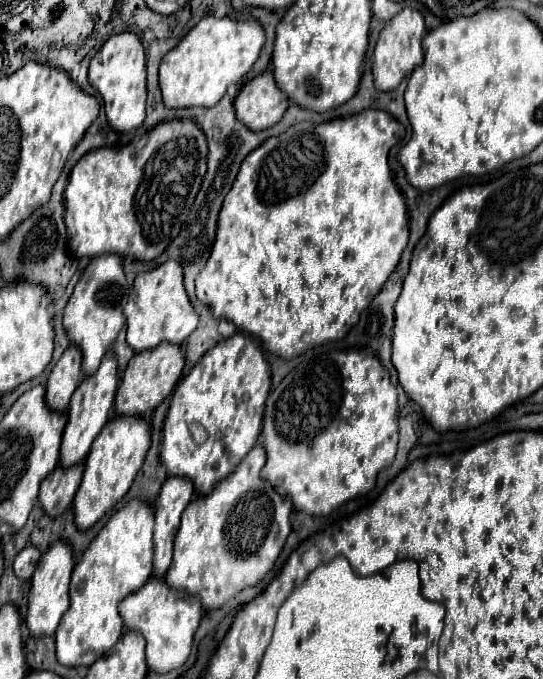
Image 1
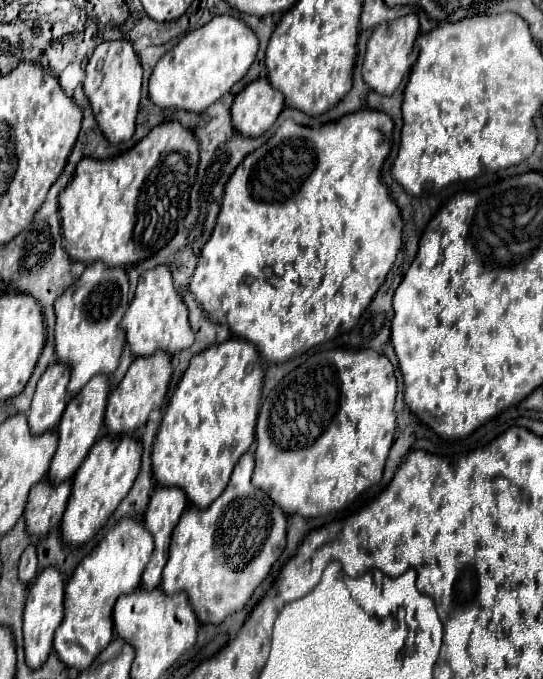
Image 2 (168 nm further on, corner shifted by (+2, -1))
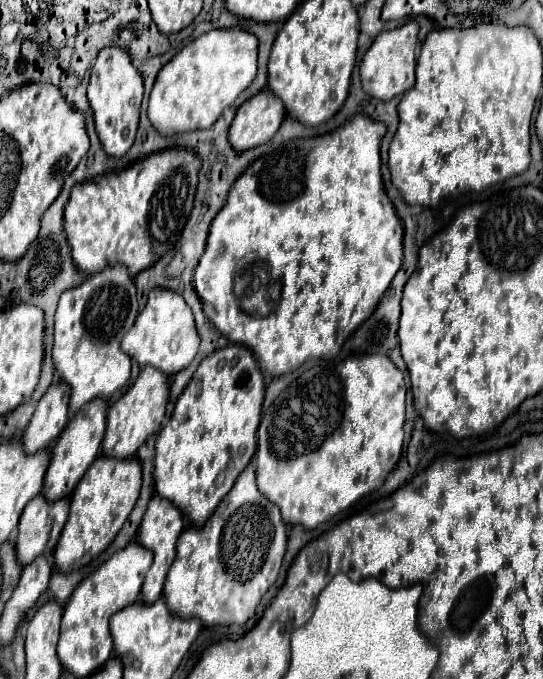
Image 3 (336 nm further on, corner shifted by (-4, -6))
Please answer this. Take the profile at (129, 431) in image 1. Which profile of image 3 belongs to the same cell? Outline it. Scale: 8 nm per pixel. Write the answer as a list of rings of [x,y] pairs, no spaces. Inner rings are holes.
[[[106,455],[96,457],[88,473],[76,485],[70,499],[70,515],[64,525],[62,537],[54,551],[54,565],[62,573],[84,567],[92,557],[104,551],[116,533],[122,529],[128,519],[138,493],[142,487],[142,465],[136,457],[130,459],[112,459]]]

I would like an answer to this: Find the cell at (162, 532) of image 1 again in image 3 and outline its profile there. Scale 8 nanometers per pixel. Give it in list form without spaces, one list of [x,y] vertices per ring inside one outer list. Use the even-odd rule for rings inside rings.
[[[154,495],[152,501],[148,503],[148,509],[144,513],[144,519],[142,519],[142,525],[140,525],[140,531],[138,531],[140,545],[144,545],[146,549],[150,549],[154,553],[154,563],[152,563],[148,575],[146,575],[144,585],[142,585],[142,597],[144,597],[146,603],[152,603],[152,601],[162,597],[164,579],[166,579],[166,573],[168,573],[170,565],[174,563],[176,541],[178,541],[178,535],[182,533],[182,529],[184,529],[184,513],[180,509],[176,509],[176,505],[172,505],[170,501],[164,501],[164,497]]]

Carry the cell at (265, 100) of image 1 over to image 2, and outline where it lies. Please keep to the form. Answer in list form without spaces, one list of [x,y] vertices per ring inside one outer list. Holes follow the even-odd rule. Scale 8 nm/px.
[[[266,78],[250,82],[232,104],[232,126],[248,138],[262,136],[284,108],[284,96]]]

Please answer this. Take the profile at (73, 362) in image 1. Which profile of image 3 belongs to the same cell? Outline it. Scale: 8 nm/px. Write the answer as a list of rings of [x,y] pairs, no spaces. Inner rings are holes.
[[[60,381],[48,387],[24,431],[22,443],[26,453],[36,453],[38,449],[50,447],[50,443],[58,439],[68,423],[68,401],[70,387],[66,383]]]

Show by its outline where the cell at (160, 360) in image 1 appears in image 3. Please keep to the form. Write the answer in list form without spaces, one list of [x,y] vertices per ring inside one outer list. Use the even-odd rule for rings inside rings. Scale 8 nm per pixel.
[[[144,367],[132,387],[108,409],[106,417],[106,435],[104,435],[104,455],[114,459],[134,457],[138,447],[160,429],[160,423],[166,413],[166,403],[170,395],[170,381],[164,373],[152,367]]]

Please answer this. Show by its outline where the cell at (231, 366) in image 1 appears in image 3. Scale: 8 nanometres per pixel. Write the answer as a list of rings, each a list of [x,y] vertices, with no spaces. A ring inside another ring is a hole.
[[[226,345],[204,357],[196,369],[192,381],[186,385],[184,393],[178,397],[174,413],[168,425],[160,431],[156,439],[156,459],[154,459],[154,487],[156,493],[176,507],[180,507],[188,519],[196,525],[204,525],[206,519],[216,511],[216,505],[228,495],[238,475],[250,463],[256,451],[256,431],[262,417],[264,401],[264,377],[258,367],[256,357],[244,345]]]

